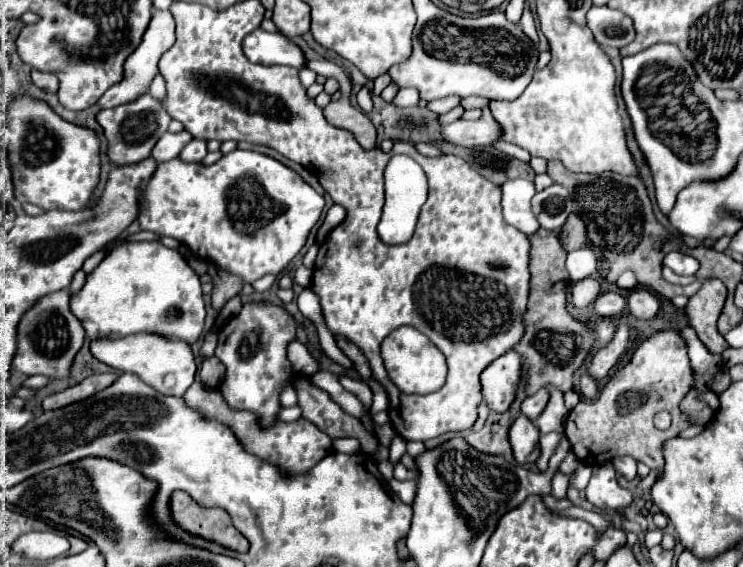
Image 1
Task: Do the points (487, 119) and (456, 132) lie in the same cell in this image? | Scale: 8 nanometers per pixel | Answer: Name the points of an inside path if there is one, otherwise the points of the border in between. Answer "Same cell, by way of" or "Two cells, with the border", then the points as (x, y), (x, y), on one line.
Same cell, by way of (475, 130)

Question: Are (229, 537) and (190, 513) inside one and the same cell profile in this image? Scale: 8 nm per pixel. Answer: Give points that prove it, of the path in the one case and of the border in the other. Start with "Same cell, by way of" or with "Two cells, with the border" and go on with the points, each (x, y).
Same cell, by way of (205, 523)

